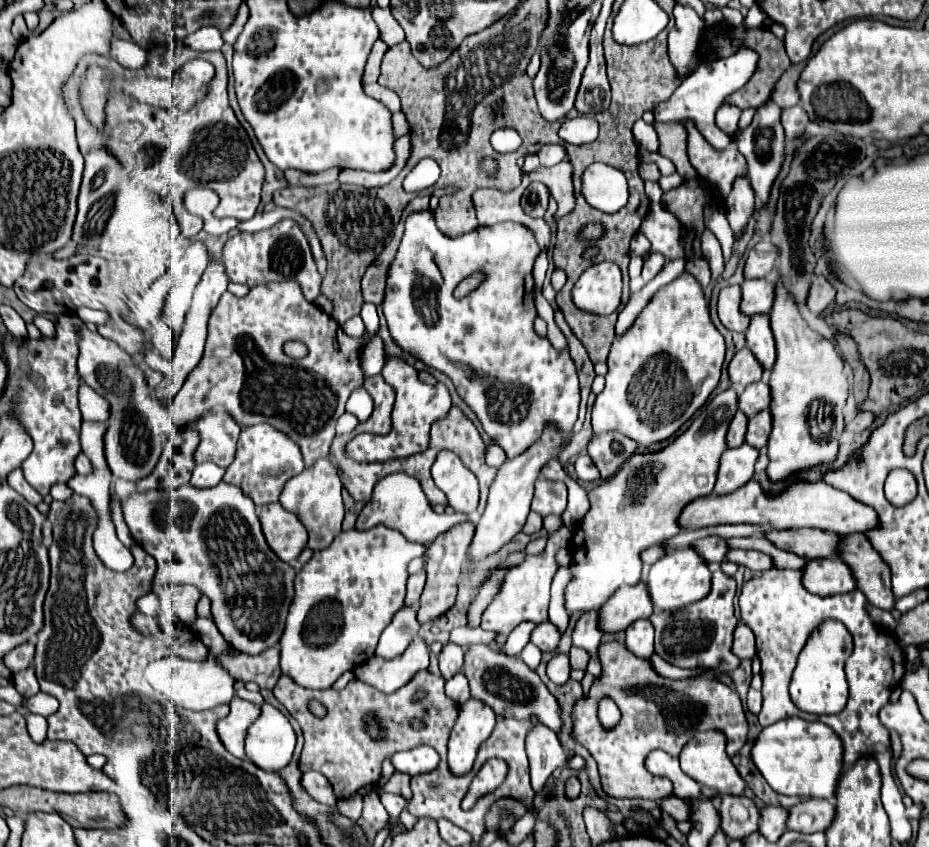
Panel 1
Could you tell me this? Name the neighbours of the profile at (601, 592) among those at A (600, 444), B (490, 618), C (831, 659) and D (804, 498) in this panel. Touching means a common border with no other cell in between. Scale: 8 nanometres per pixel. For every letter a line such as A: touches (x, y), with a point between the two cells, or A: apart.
A: touches (620, 468)
B: touches (571, 535)
C: apart
D: touches (686, 506)

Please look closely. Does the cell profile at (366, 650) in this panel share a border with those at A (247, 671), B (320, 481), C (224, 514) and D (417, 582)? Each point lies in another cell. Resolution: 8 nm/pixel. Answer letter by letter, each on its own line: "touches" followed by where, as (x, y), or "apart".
A: touches (279, 660)
B: touches (328, 545)
C: touches (288, 609)
D: touches (406, 589)

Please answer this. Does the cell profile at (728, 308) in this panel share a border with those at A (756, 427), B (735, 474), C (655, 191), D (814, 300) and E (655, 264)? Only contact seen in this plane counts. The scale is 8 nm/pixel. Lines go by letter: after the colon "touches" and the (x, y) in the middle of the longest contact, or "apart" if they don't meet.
A: apart
B: apart
C: apart
D: apart
E: apart

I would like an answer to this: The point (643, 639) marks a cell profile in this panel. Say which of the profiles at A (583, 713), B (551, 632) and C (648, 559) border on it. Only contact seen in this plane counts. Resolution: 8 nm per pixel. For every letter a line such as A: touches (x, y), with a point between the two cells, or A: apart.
A: touches (635, 653)
B: apart
C: apart

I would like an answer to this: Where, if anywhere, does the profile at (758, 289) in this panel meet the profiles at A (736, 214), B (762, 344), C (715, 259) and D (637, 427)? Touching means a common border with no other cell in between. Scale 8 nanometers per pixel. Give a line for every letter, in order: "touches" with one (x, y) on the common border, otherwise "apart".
A: apart
B: touches (760, 313)
C: apart
D: apart

